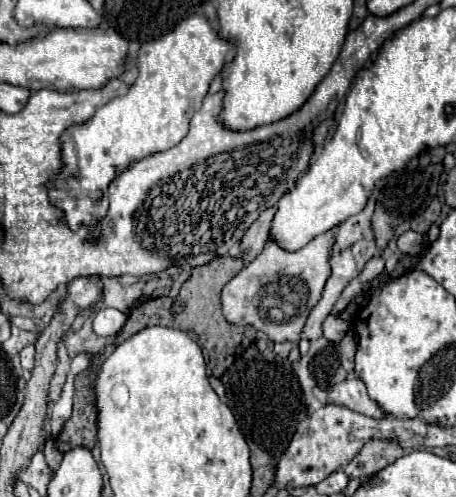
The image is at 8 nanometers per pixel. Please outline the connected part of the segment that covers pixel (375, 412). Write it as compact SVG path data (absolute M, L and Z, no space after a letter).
M359 377L345 379L343 383L333 385L333 389L329 391L327 403L345 405L357 413L363 413L363 415L375 417L375 419L385 417L385 411L367 395L367 387Z

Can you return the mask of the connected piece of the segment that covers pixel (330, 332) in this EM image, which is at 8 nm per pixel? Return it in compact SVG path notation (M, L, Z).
M329 315L323 323L323 333L329 341L341 341L341 337L345 335L345 331L349 329L351 321L345 321L341 319L339 315Z

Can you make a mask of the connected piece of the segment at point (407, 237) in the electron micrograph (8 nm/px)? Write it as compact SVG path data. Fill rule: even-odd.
M407 231L403 233L399 239L397 239L397 245L403 253L409 253L409 255L417 255L417 253L423 253L429 245L429 239L427 235L419 235L415 231Z

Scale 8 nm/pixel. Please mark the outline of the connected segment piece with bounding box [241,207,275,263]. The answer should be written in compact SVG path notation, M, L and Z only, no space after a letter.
M275 207L263 211L255 219L255 223L249 227L249 231L243 235L243 239L241 239L241 257L245 259L245 263L255 259L263 251L265 243L269 241L269 229L271 229L273 215L275 215Z

